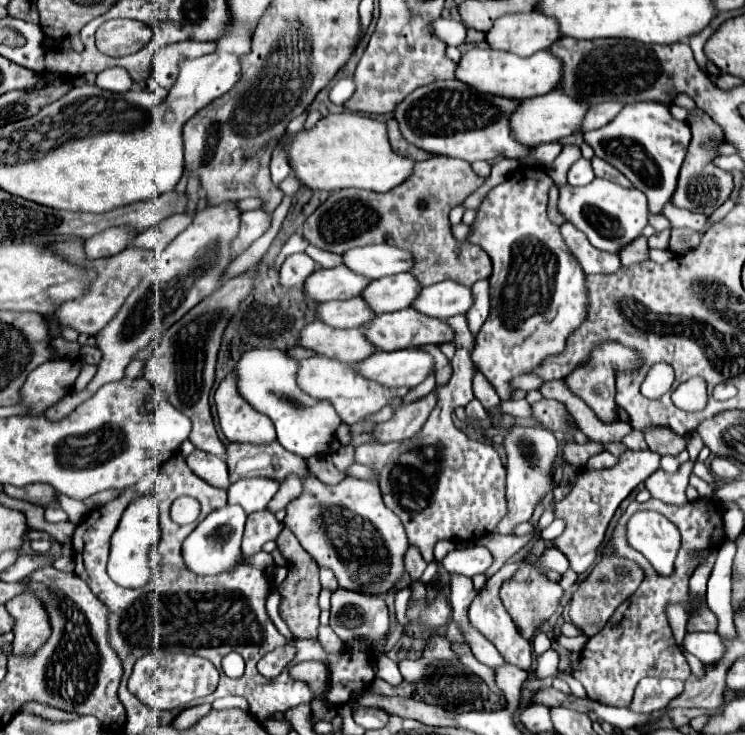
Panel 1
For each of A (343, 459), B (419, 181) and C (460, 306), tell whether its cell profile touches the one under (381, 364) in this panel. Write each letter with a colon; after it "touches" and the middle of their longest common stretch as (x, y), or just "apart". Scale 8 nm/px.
A: apart
B: apart
C: apart

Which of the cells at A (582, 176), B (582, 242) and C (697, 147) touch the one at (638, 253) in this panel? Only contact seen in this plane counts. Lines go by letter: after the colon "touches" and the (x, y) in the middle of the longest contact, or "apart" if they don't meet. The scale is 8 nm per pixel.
A: apart
B: touches (620, 260)
C: apart

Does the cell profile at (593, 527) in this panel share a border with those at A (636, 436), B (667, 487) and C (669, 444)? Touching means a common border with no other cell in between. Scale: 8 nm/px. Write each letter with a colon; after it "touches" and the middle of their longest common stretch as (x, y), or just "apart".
A: touches (638, 450)
B: touches (651, 474)
C: touches (654, 451)

